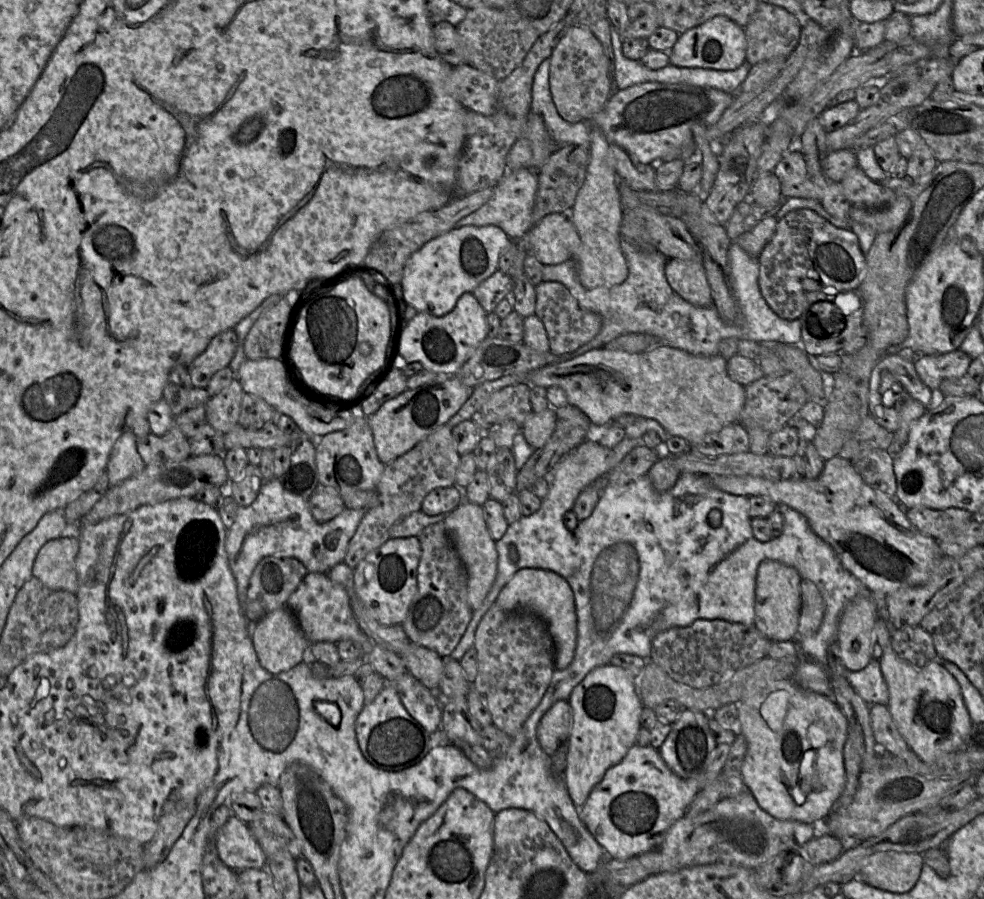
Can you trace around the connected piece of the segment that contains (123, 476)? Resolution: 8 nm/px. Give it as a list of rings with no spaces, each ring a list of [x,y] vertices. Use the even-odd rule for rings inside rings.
[[[126,430],[114,443],[106,466],[110,487],[120,484],[145,468],[146,464],[137,451],[136,441],[134,433]]]

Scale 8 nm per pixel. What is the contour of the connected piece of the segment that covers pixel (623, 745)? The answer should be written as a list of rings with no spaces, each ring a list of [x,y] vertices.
[[[613,664],[590,671],[573,689],[568,703],[572,711],[572,727],[567,738],[567,765],[563,781],[572,802],[581,808],[606,771],[618,764],[636,744],[643,704],[635,677]]]

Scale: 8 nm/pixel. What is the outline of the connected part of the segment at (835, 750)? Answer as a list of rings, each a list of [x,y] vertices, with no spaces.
[[[793,679],[772,682],[738,703],[739,733],[747,742],[742,766],[743,782],[758,805],[779,820],[822,824],[845,784],[843,758],[848,721],[832,697],[808,691]]]

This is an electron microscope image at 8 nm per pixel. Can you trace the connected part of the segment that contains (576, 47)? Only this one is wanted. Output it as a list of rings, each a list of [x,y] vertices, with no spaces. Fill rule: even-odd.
[[[571,26],[550,58],[549,88],[559,115],[567,122],[591,119],[615,91],[609,75],[609,59],[598,38],[586,27]]]

